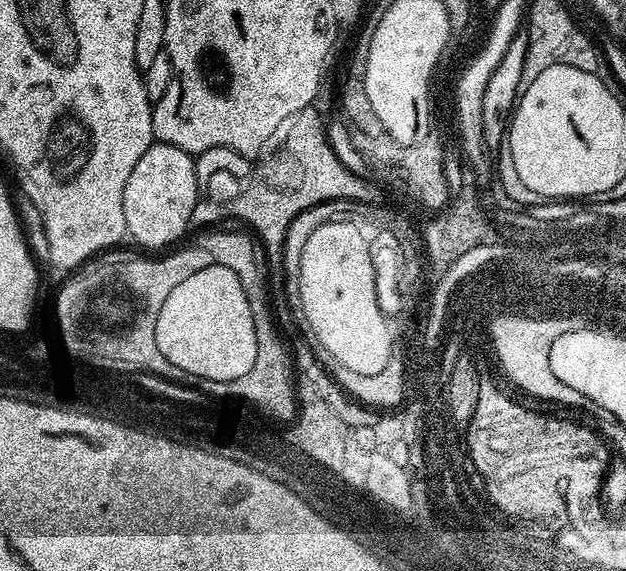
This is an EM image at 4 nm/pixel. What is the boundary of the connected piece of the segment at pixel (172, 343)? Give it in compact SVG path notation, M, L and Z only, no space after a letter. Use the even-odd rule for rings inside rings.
M215 264L208 268L200 268L200 272L192 272L192 276L188 276L188 280L180 280L180 284L176 284L176 288L172 288L172 292L168 292L168 296L160 308L160 316L156 320L156 348L160 348L160 352L164 352L164 360L176 364L176 368L180 368L183 375L186 376L191 374L194 378L207 378L210 382L222 382L222 384L228 384L232 380L244 376L244 372L248 372L248 368L252 368L252 360L256 360L256 328L250 301L236 272L232 272L232 268L224 268Z

